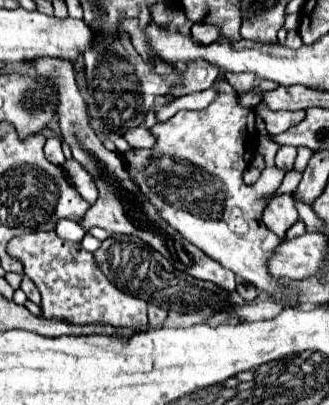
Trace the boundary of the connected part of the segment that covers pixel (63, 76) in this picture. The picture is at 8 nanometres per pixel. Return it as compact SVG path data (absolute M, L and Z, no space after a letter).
M47 57L47 59L37 59L35 63L37 63L37 75L43 79L51 77L57 85L57 95L59 95L57 113L59 113L59 127L61 127L63 141L71 147L73 159L77 159L81 163L81 167L85 167L85 171L91 173L91 177L99 189L99 199L85 213L81 227L85 231L91 227L103 227L109 233L135 235L135 237L143 239L145 243L149 243L155 251L159 251L177 271L183 271L183 273L203 279L203 281L213 281L229 293L235 291L237 281L235 281L233 271L229 271L221 263L209 259L209 255L205 255L199 247L193 247L193 243L189 243L181 233L173 231L173 227L169 227L165 221L161 221L161 215L157 215L157 209L153 207L153 203L149 203L149 199L145 199L145 193L137 187L137 183L133 183L133 177L129 175L129 167L125 165L123 157L117 151L107 151L103 147L103 143L99 141L95 131L91 129L89 115L87 115L87 103L75 83L75 71L73 71L71 61Z

